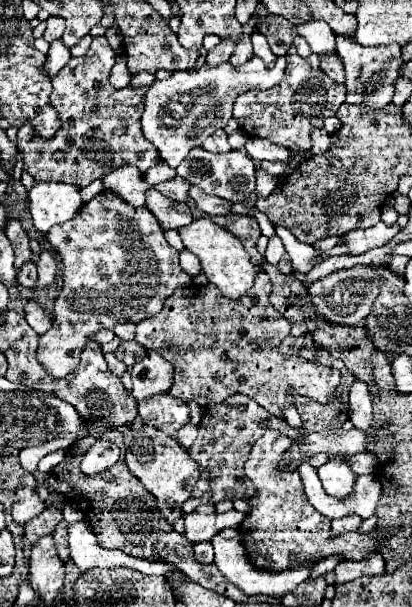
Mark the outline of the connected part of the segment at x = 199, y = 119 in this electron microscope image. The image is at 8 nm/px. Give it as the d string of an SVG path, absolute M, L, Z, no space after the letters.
M279 56L273 68L267 68L259 58L251 58L237 72L233 72L233 68L229 68L229 64L225 62L213 68L201 66L197 72L173 72L167 80L155 80L143 96L143 136L159 150L161 160L171 164L171 168L177 168L191 148L201 146L203 140L211 136L211 132L227 126L233 110L233 100L241 92L255 90L259 86L261 90L277 86L285 76L285 66L287 56Z

